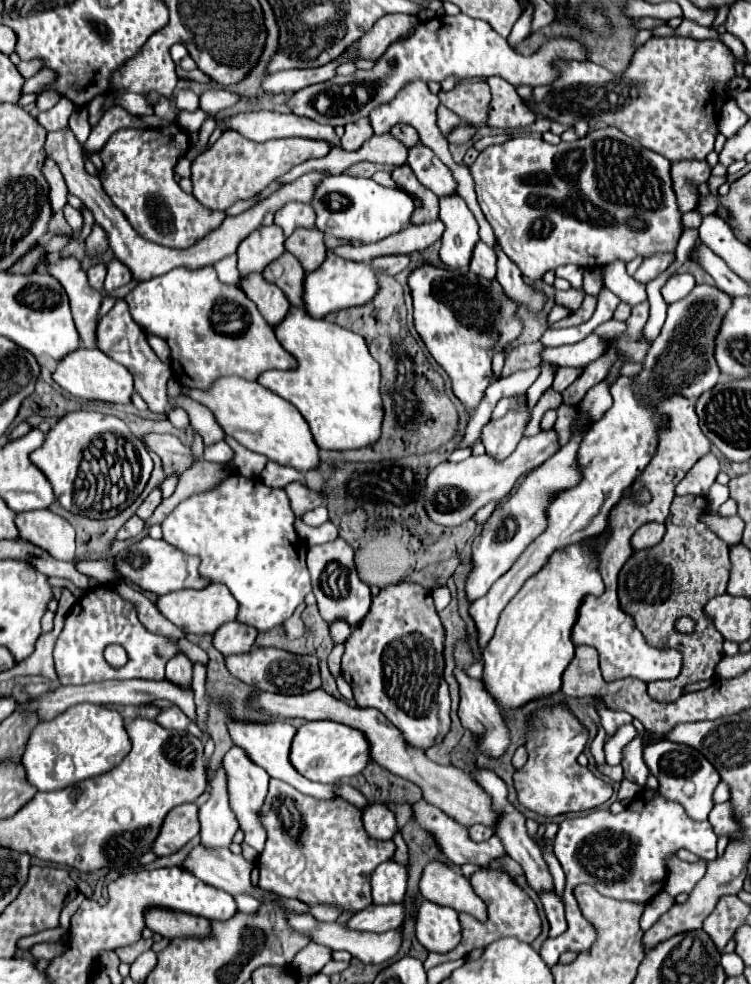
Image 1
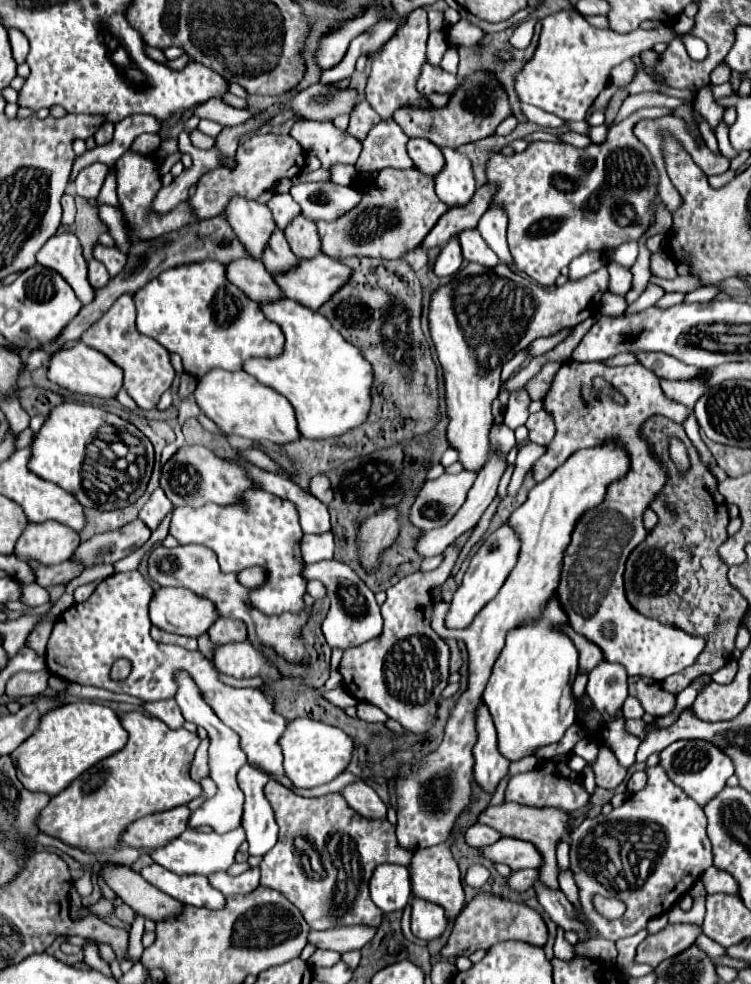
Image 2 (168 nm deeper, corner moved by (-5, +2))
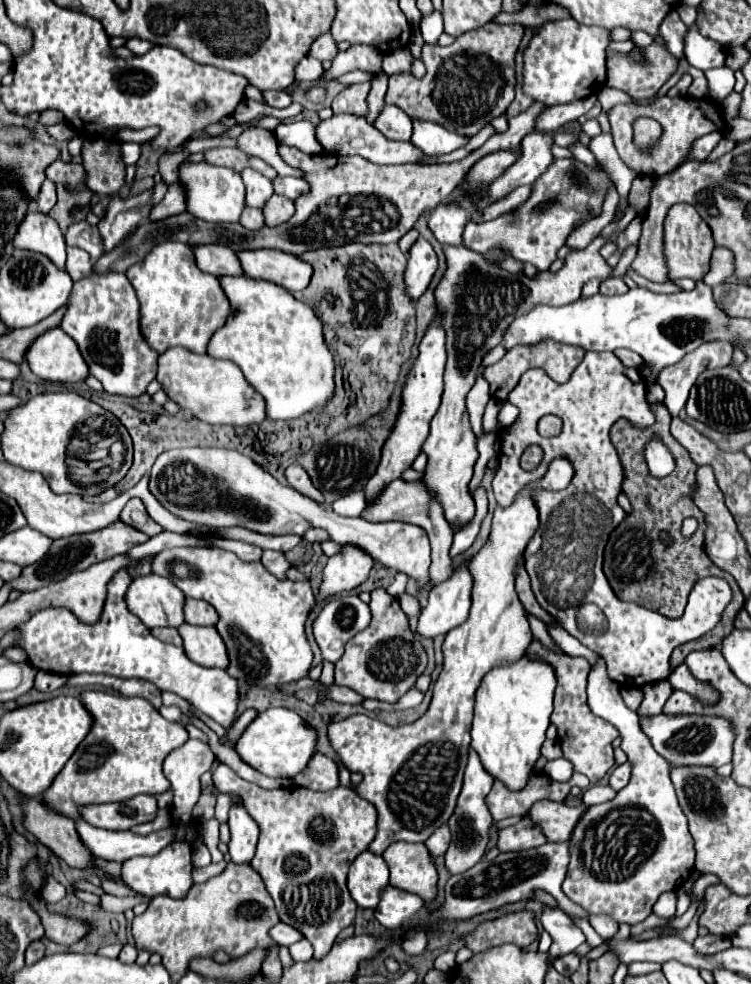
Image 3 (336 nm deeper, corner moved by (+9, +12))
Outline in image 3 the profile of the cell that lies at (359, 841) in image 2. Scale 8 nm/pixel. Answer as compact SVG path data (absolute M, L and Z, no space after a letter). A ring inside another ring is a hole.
M227 765L217 767L213 781L221 793L241 795L245 809L259 823L259 845L251 865L273 897L279 919L301 931L313 945L315 959L321 959L341 929L355 919L357 905L347 891L347 871L351 861L373 841L377 811L349 787L311 791L291 785L267 791L241 779Z

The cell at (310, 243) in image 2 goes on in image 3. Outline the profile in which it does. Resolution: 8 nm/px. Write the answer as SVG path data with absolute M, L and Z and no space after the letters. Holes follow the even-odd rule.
M273 195L269 197L269 203L265 203L263 207L263 215L265 215L265 223L275 227L281 225L285 221L289 221L295 213L295 205L291 199L285 199L283 195Z

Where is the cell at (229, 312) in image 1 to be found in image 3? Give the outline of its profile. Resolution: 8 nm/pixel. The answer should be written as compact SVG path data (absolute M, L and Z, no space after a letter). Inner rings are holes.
M159 243L137 267L129 267L127 279L135 287L141 303L141 333L157 353L171 347L205 353L209 337L231 313L217 277L203 273L195 265L193 251L187 243Z

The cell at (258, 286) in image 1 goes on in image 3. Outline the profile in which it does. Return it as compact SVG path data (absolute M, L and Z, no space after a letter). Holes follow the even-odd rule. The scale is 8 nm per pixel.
M201 245L191 249L195 253L195 263L203 273L211 273L215 277L243 275L241 263L233 249L217 247L217 245Z

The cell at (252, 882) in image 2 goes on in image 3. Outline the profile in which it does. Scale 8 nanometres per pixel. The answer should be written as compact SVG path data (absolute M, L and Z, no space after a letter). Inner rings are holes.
M237 805L229 811L229 829L231 829L231 841L229 841L229 855L233 863L249 863L255 855L259 829L253 819L249 819L249 813L243 805Z

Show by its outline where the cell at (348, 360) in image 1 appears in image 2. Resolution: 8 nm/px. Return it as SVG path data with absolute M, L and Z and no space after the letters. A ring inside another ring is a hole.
M283 297L275 303L265 303L261 309L269 321L281 327L285 351L277 359L249 359L243 369L259 383L289 399L295 407L301 435L309 439L329 439L363 425L371 411L371 385L375 379L371 363L363 353L333 329L323 315L297 301Z

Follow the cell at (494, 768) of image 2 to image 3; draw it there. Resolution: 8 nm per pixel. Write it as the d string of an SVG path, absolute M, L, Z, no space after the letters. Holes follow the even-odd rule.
M469 751L469 763L465 769L463 789L461 789L461 795L457 799L455 813L447 821L447 825L451 829L451 843L449 843L449 849L445 853L445 867L451 875L457 875L457 873L471 869L475 863L479 863L485 857L487 843L489 843L489 829L493 825L491 813L487 809L487 803L485 803L485 797L489 795L491 785L493 785L491 775L487 775L487 771L481 767L479 757L473 751Z

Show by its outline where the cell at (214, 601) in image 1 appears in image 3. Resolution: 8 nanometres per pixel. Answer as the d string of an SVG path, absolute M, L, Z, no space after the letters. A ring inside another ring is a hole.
M155 573L135 577L127 589L125 603L147 629L179 627L185 623L185 595L169 579Z

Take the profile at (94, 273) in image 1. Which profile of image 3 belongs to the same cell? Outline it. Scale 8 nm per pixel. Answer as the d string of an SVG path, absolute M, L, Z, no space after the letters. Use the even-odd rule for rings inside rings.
M67 247L67 261L65 261L65 271L71 275L73 281L79 281L87 277L93 269L89 253L81 251L79 247Z

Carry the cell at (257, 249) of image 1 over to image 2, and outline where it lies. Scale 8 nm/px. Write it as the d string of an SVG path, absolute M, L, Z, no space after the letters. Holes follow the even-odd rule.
M233 197L225 209L225 215L239 241L243 241L247 253L251 253L253 259L261 259L271 233L277 229L267 205L259 205L257 201L243 197Z

